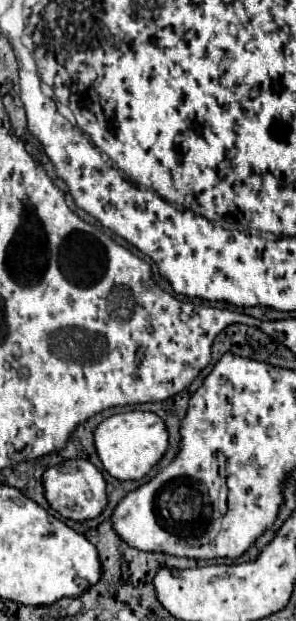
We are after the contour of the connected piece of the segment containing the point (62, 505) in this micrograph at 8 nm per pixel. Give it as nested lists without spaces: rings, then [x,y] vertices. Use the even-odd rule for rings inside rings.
[[[80,458],[64,460],[58,466],[46,468],[42,476],[42,484],[44,484],[44,496],[48,504],[56,512],[60,512],[64,518],[70,518],[76,522],[90,520],[90,518],[96,518],[106,506],[106,480],[102,472],[88,460],[80,460]],[[68,506],[78,506],[78,510],[68,510]]]

